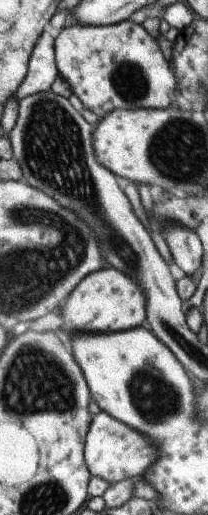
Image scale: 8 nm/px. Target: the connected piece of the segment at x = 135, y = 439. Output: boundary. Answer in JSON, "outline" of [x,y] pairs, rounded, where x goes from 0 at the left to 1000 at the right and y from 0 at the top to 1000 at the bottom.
{"outline":[[[481,798],[438,812],[404,849],[399,887],[423,917],[442,924],[495,928],[534,942],[692,922],[707,909],[755,891],[755,870],[678,839],[563,817],[514,800]]]}

